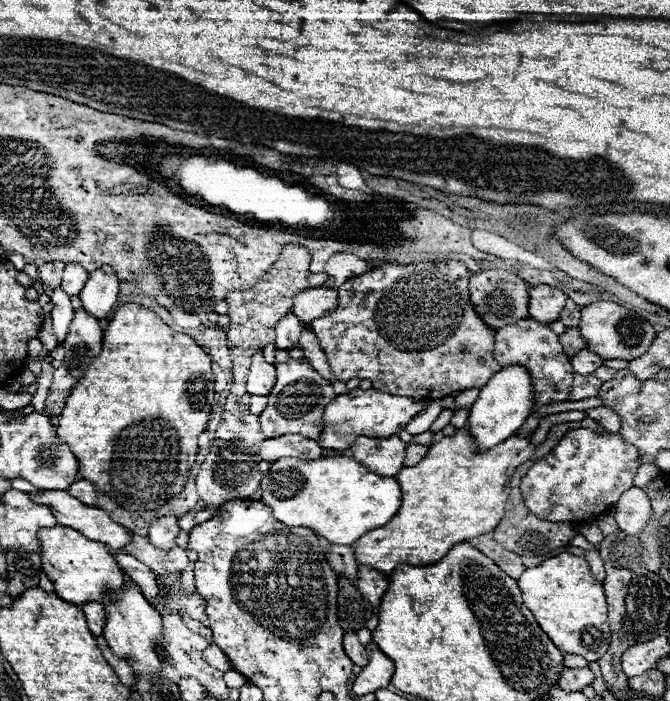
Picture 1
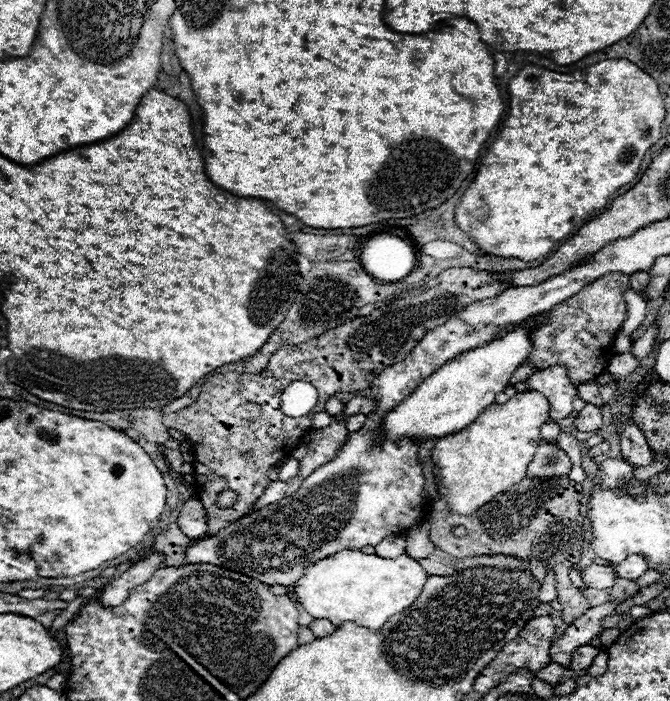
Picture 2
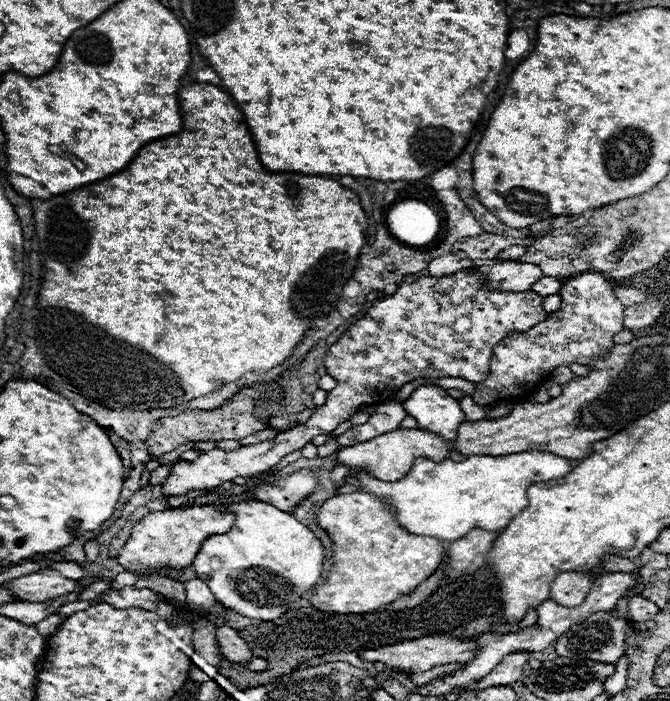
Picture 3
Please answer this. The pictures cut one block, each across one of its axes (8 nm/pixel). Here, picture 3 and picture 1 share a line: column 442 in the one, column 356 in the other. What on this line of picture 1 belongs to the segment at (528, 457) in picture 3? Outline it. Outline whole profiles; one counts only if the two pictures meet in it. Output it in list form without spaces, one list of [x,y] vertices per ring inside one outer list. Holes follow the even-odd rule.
[[[348,456],[312,462],[280,458],[270,466],[262,480],[262,502],[272,508],[278,522],[310,528],[332,544],[352,546],[366,532],[388,524],[398,512],[400,500],[402,492],[396,478],[378,476]]]

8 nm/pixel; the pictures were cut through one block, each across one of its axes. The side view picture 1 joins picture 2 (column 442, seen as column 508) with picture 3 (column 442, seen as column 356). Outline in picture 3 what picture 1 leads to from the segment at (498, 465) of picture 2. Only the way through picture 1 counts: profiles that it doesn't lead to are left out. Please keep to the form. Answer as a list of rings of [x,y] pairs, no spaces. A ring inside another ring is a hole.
[[[362,490],[328,498],[318,510],[316,522],[320,528],[324,528],[330,534],[336,546],[334,548],[336,558],[334,558],[330,576],[312,594],[312,604],[322,612],[372,612],[384,604],[390,604],[398,600],[400,596],[410,594],[418,584],[430,578],[436,572],[436,568],[442,564],[444,554],[446,554],[442,540],[410,534],[408,530],[400,526],[396,514],[390,512],[388,506],[380,498]]]

